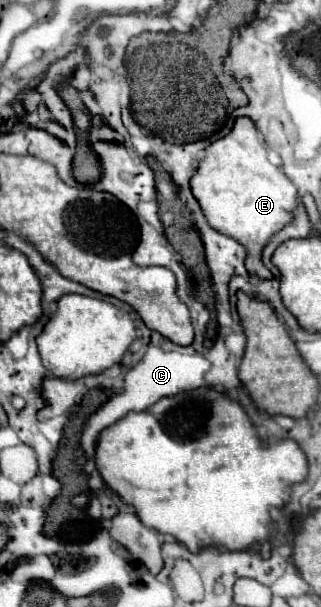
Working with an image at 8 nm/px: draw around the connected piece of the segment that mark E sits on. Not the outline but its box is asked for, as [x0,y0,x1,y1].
[190,118,298,280]

